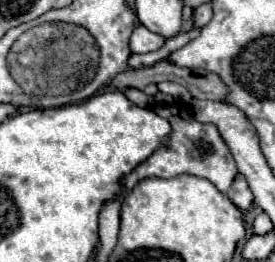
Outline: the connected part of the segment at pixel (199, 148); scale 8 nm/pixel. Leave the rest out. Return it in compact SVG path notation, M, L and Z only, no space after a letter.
M171 104L171 106L155 106L155 112L163 118L169 118L169 124L173 128L171 136L165 140L165 144L153 154L149 156L143 164L139 164L123 182L123 196L137 186L139 180L145 178L175 178L181 174L191 174L197 178L205 178L209 182L213 182L223 194L227 192L227 188L231 186L235 174L237 174L237 166L235 160L227 148L227 144L223 142L223 138L219 136L217 128L211 124L199 124L195 122L195 118L191 118L191 112L187 110L185 104Z

